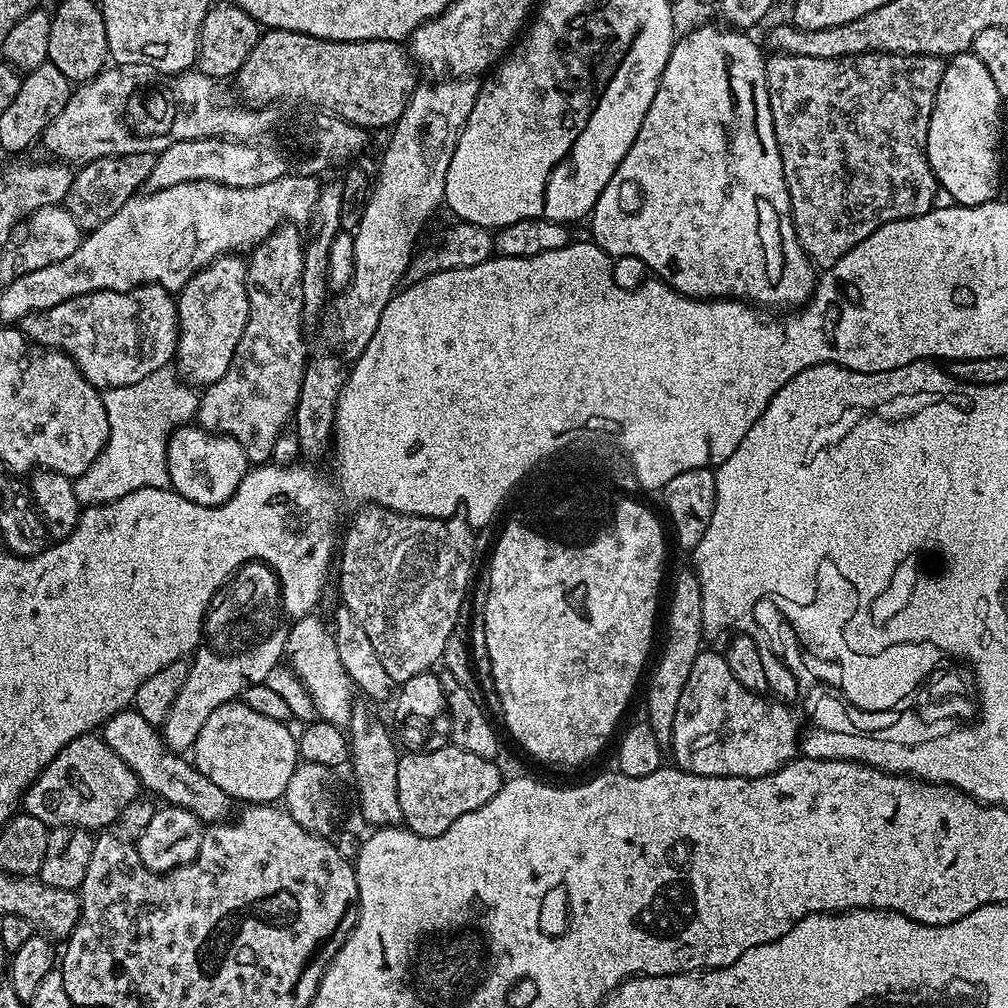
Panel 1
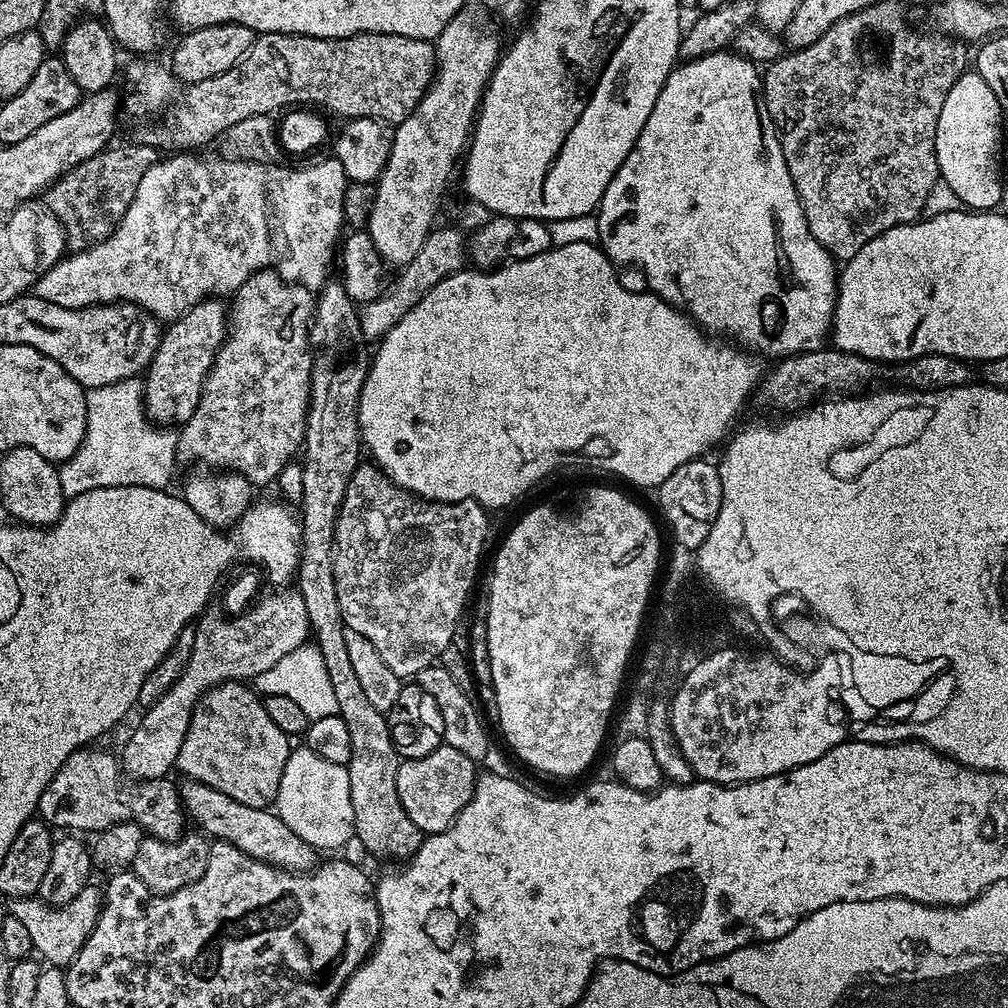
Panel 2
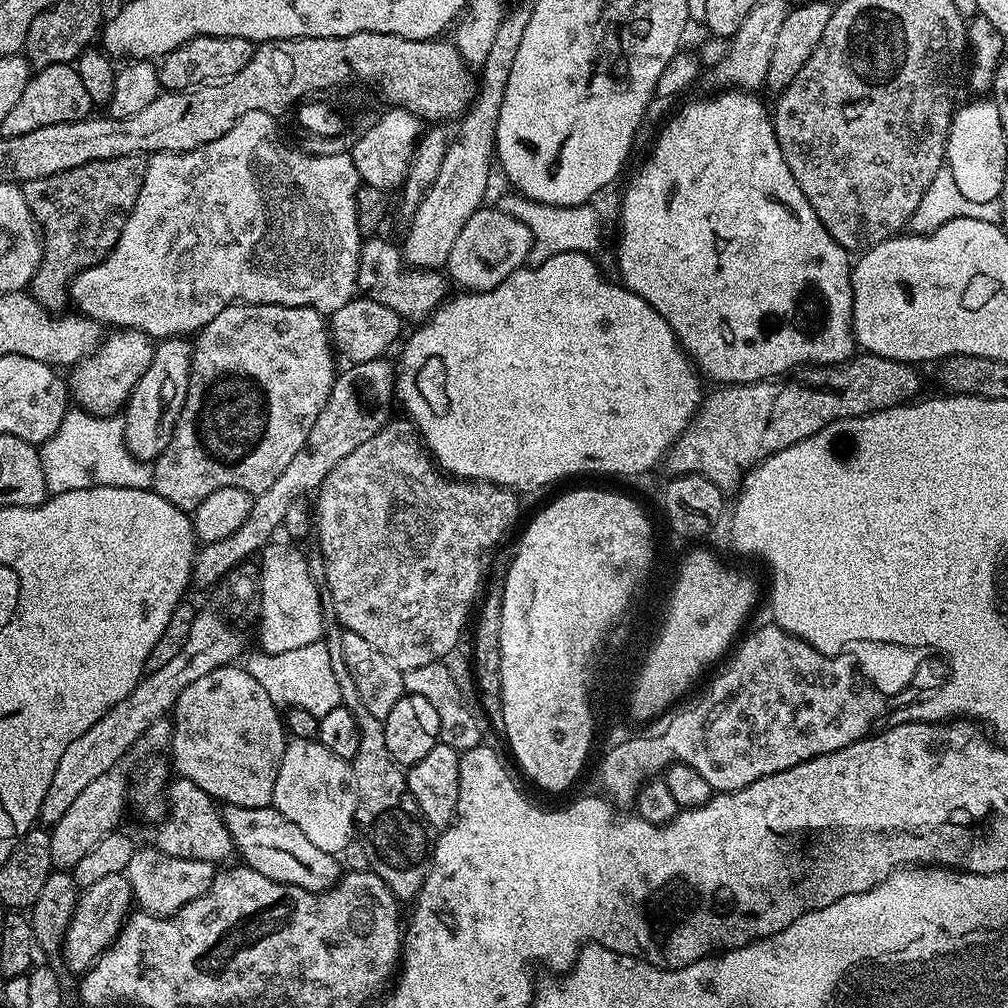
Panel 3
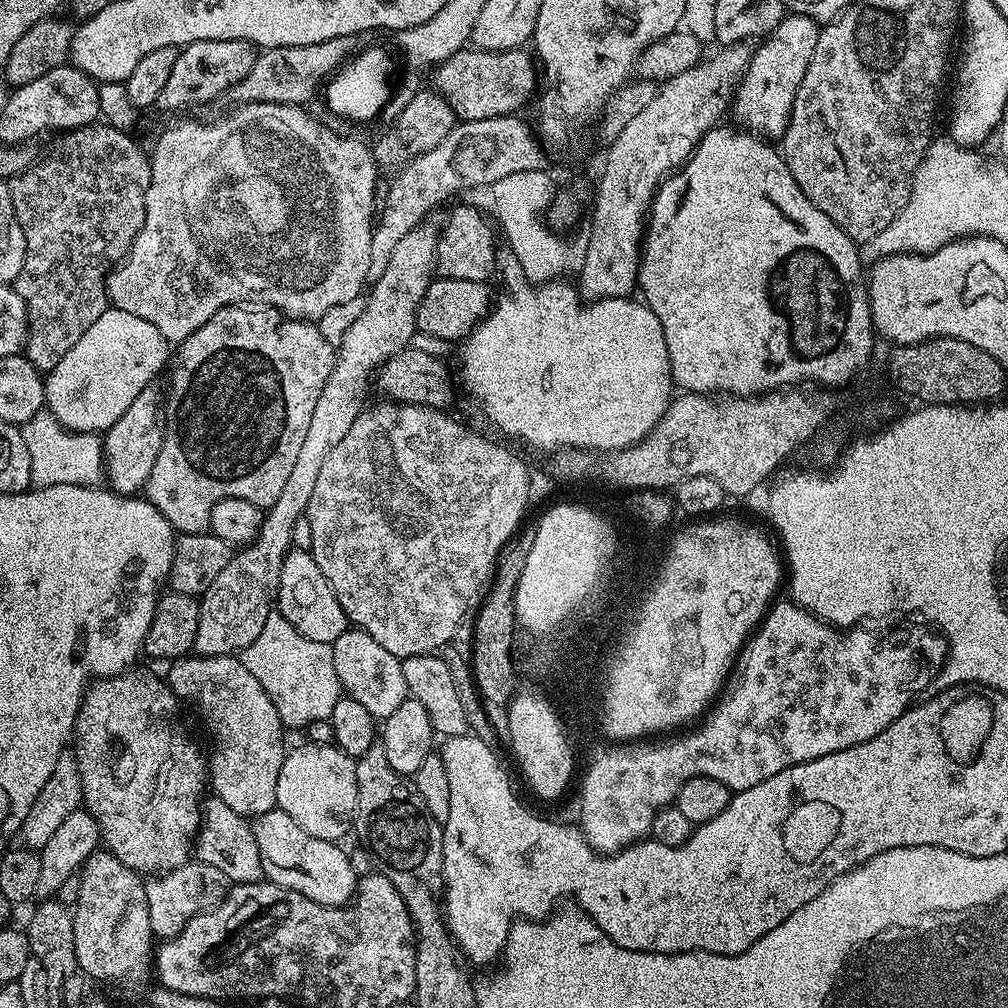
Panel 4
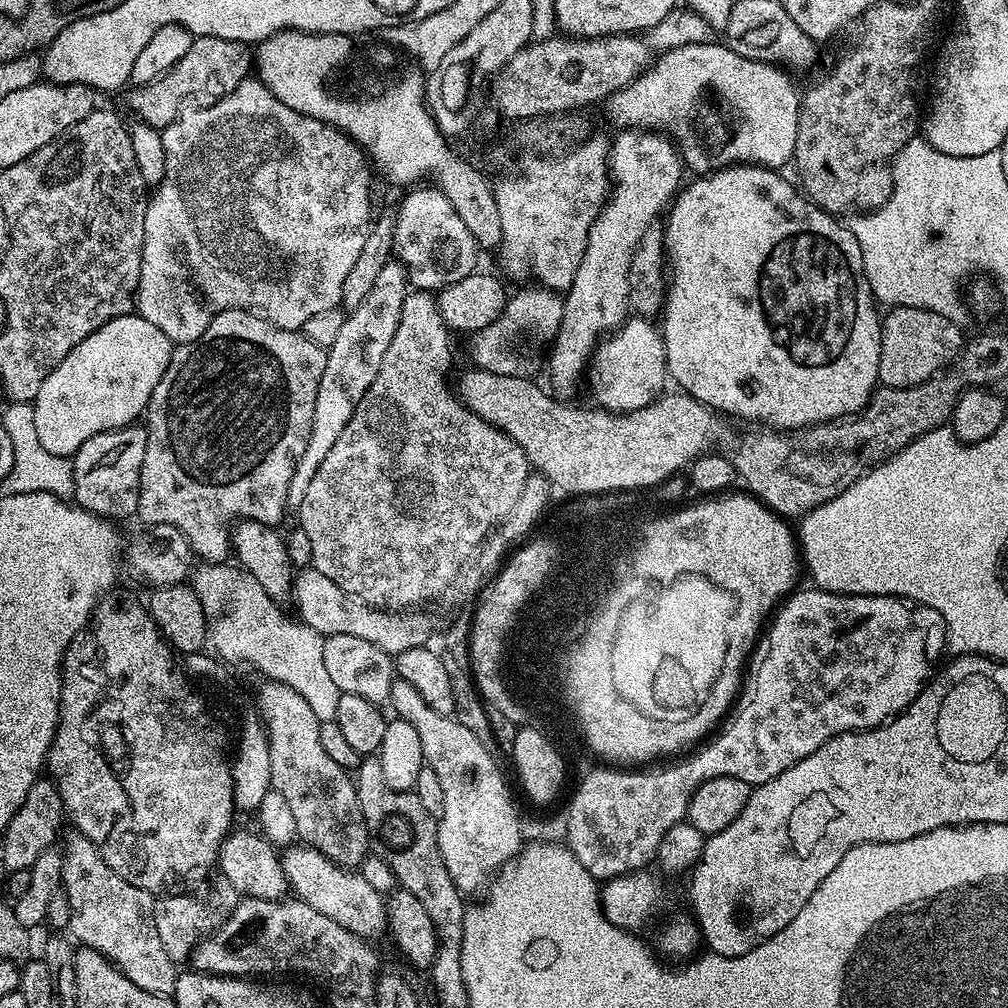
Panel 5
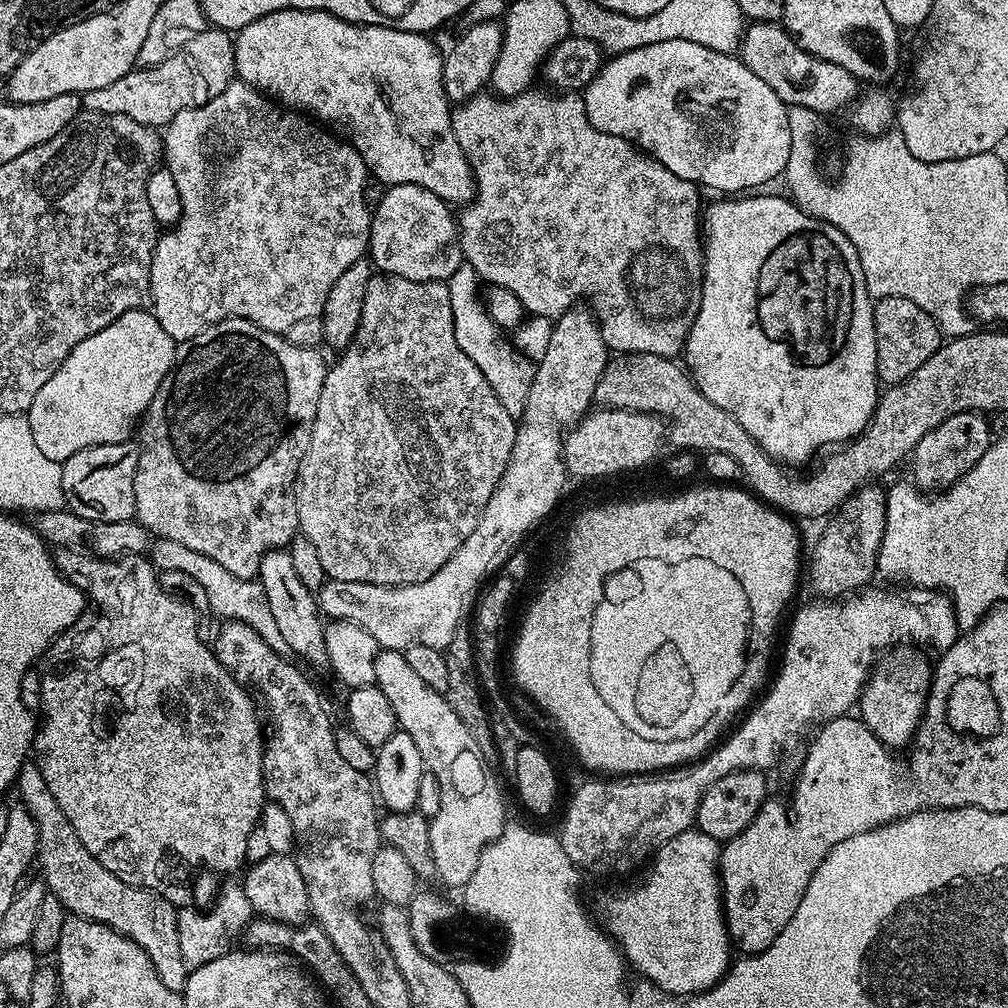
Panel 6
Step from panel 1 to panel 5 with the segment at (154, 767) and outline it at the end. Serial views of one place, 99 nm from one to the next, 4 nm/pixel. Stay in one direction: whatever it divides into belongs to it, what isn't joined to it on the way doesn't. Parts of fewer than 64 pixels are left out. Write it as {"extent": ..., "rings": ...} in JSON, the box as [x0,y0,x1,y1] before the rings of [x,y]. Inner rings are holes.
{"extent":[280,842,388,942],"rings":[[[303,842],[289,847],[281,855],[280,862],[295,899],[305,900],[310,906],[314,906],[314,910],[318,910],[318,914],[334,918],[338,926],[370,942],[376,942],[380,935],[388,932],[388,906],[385,897],[378,890],[373,890],[359,871],[334,863],[326,858],[326,854]]]}

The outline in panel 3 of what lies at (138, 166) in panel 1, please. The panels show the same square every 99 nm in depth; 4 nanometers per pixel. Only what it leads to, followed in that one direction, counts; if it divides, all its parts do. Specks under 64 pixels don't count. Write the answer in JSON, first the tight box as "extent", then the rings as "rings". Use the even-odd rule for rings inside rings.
{"extent":[22,158,143,314],"rings":[[[132,158],[119,160],[95,160],[65,172],[59,172],[46,178],[28,180],[22,186],[26,206],[30,210],[33,220],[36,221],[41,233],[44,253],[40,259],[32,283],[30,295],[39,302],[49,313],[56,314],[59,309],[70,300],[70,285],[74,277],[82,270],[99,263],[113,246],[118,242],[127,218],[135,210],[140,187],[143,184],[141,169],[136,169],[137,161]]]}

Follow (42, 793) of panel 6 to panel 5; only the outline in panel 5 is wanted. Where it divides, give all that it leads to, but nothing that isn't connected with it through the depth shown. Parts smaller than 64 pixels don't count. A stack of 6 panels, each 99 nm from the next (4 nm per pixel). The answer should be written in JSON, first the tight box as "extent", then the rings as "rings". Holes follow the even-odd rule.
{"extent":[62,831,178,996],"rings":[[[65,831],[62,836],[62,851],[64,853],[62,890],[70,902],[68,928],[71,939],[77,945],[93,948],[95,952],[105,956],[122,975],[130,978],[130,982],[134,982],[134,986],[146,990],[148,994],[172,996],[176,990],[178,968],[173,964],[170,954],[166,954],[166,946],[162,944],[162,938],[158,938],[158,926],[154,924],[156,900],[153,893],[139,889],[138,886],[126,882],[126,878],[114,874],[114,870],[106,866],[102,854],[98,854],[94,842],[90,842],[90,838],[86,838],[81,832]]]}

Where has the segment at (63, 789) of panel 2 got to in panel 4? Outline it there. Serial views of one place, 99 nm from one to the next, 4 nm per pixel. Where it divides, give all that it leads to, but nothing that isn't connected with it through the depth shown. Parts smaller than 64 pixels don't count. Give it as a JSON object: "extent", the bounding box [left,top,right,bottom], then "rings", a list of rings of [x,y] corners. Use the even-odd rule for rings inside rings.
{"extent":[194,794,264,884],"rings":[[[215,794],[203,801],[200,828],[194,841],[194,856],[201,864],[218,866],[218,870],[222,870],[232,884],[254,884],[264,876],[262,858],[258,854],[258,844],[254,842],[249,817],[230,810],[230,806],[226,806],[226,802]]]}

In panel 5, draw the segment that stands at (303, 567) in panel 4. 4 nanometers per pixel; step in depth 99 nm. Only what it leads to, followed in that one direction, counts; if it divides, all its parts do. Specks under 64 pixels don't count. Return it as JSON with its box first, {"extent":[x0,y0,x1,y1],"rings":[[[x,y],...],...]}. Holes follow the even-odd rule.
{"extent":[294,567,432,654],"rings":[[[305,567],[294,580],[294,605],[300,611],[299,619],[305,626],[314,629],[320,636],[355,634],[374,642],[382,651],[395,654],[411,648],[423,648],[432,636],[432,624],[420,614],[393,614],[383,608],[372,608],[354,594],[342,590],[338,582],[326,578],[316,568]]]}

